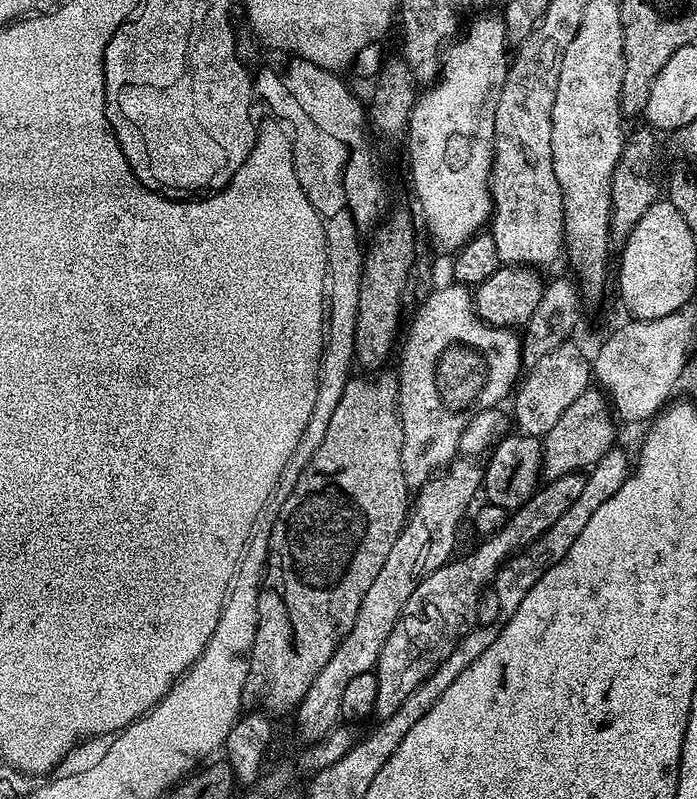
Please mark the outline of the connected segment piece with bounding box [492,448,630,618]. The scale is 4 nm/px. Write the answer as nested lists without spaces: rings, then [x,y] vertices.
[[[619,448],[607,451],[602,459],[587,471],[581,495],[562,514],[562,517],[554,522],[554,526],[550,526],[539,540],[534,542],[532,547],[518,552],[504,562],[503,566],[496,572],[496,577],[492,583],[492,594],[498,598],[501,617],[512,616],[518,606],[522,604],[522,599],[530,592],[534,583],[538,582],[548,566],[556,564],[565,556],[570,546],[574,544],[574,540],[582,534],[583,527],[586,526],[587,522],[590,522],[591,515],[608,498],[612,498],[621,489],[622,482],[629,474],[630,460],[628,464],[625,454]]]

